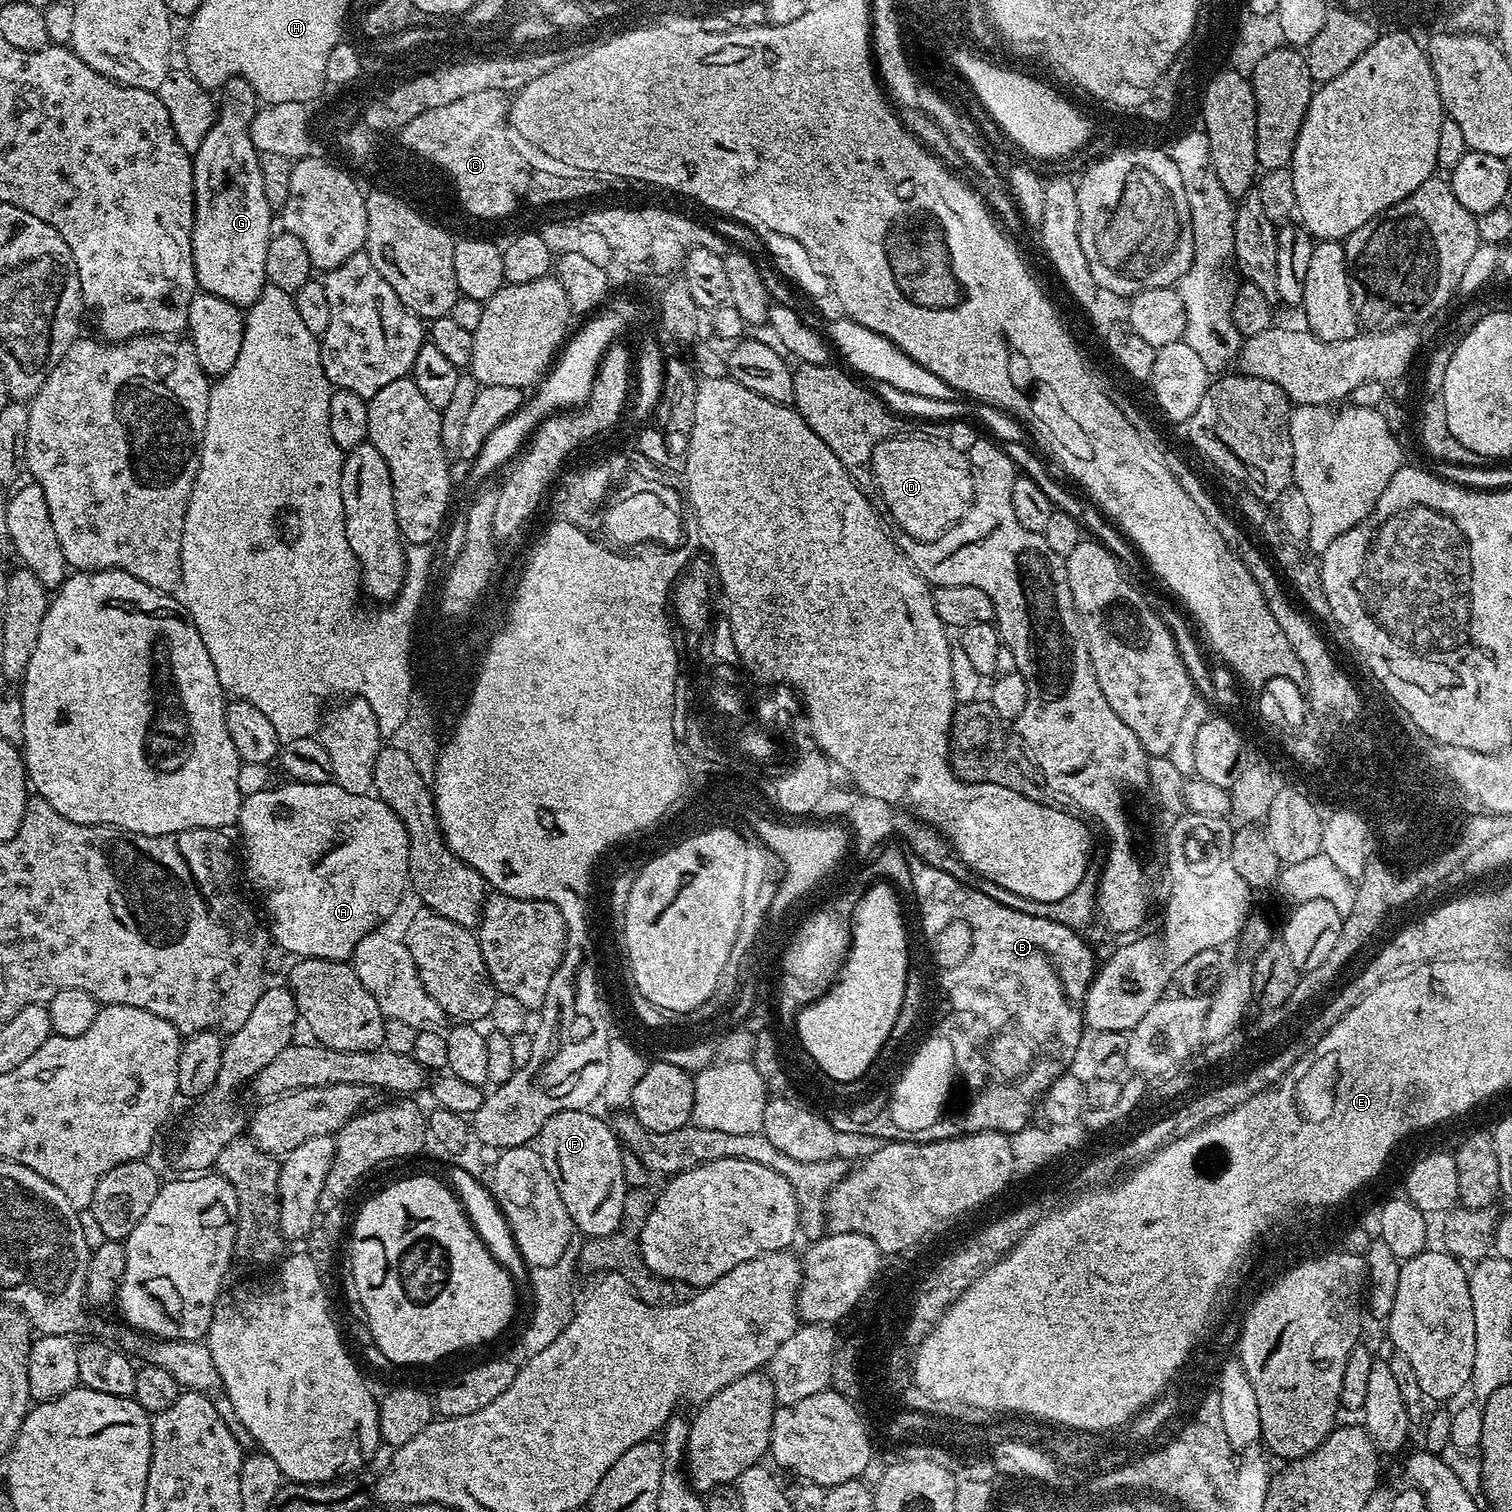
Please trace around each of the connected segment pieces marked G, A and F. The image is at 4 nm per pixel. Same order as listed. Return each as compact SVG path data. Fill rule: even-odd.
M231 76L224 81L222 91L224 97L219 97L218 100L219 115L192 156L196 195L196 213L192 223L192 257L196 267L196 283L203 291L212 292L237 306L251 306L266 286L265 256L274 235L272 208L268 205L264 172L260 169L261 157L248 133L252 119L256 117L258 97L254 86L250 86L245 76Z
M284 782L281 788L276 788L277 786L269 786L264 792L259 792L253 796L243 797L240 806L240 819L238 821L238 829L240 828L240 836L244 839L244 856L242 852L242 864L248 867L248 880L253 884L254 887L260 891L260 896L264 899L264 904L268 907L268 916L272 919L272 924L270 923L270 936L273 941L281 944L288 954L291 954L296 958L311 958L313 960L343 960L347 961L352 955L354 946L358 946L358 942L366 935L367 932L373 931L377 927L376 924L379 922L383 916L388 916L396 908L396 903L400 900L400 895L403 894L404 888L406 892L406 885L408 884L408 833L404 831L404 823L393 814L393 812L384 805L384 803L379 800L375 795L369 794L367 796L355 796L350 794L346 790L342 790L335 782L331 784L297 784L295 782ZM372 820L376 820L376 836L372 836Z
M566 1110L554 1114L542 1126L538 1137L538 1151L550 1178L554 1178L554 1186L558 1186L558 1194L562 1194L562 1202L572 1219L575 1231L585 1237L603 1238L615 1232L622 1218L622 1202L626 1198L629 1186L622 1172L622 1144L613 1125L599 1120L592 1110Z

